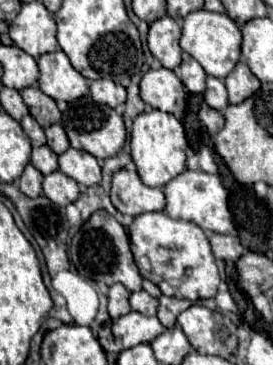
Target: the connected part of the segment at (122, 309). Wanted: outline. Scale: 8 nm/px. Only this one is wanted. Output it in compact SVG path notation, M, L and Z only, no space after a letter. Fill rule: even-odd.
M115 283L109 287L109 303L107 303L107 311L109 311L109 317L111 319L119 319L121 315L127 315L131 311L131 305L129 305L129 291L121 285L121 283Z

